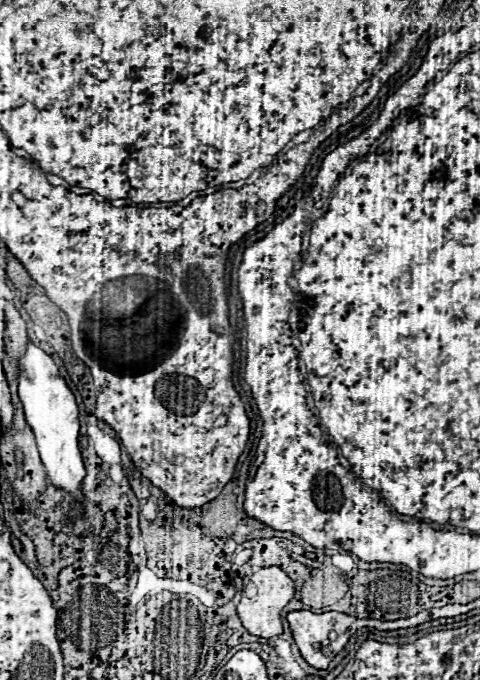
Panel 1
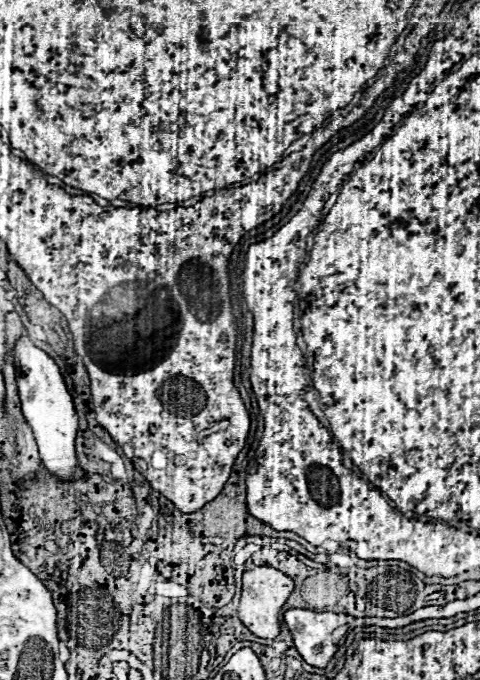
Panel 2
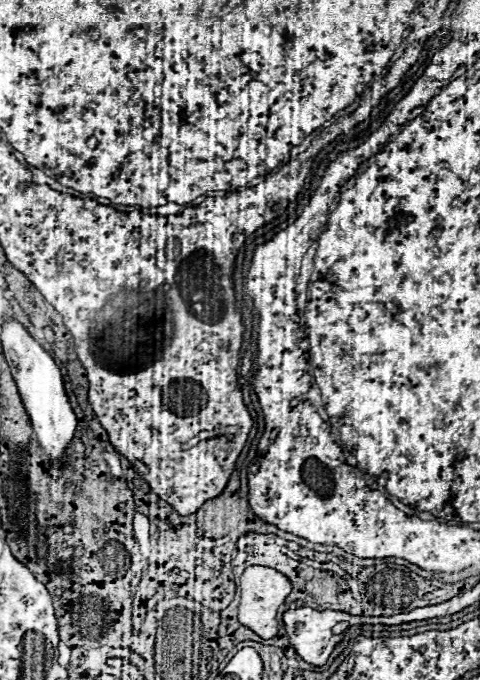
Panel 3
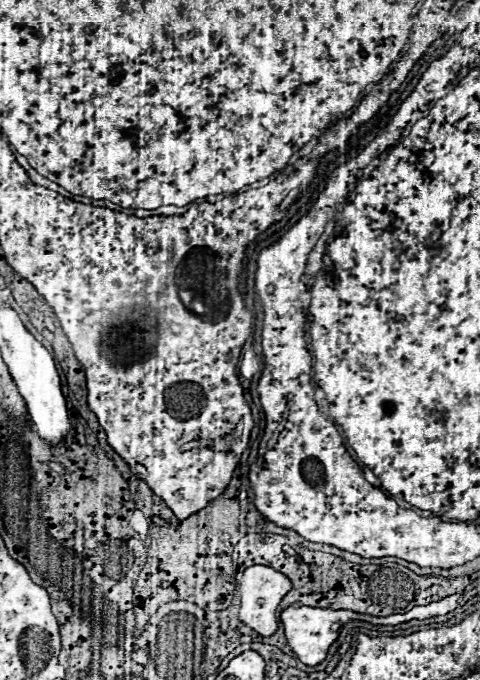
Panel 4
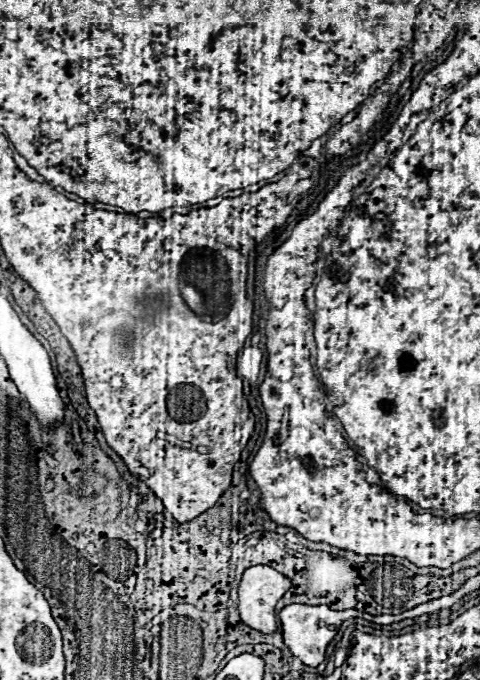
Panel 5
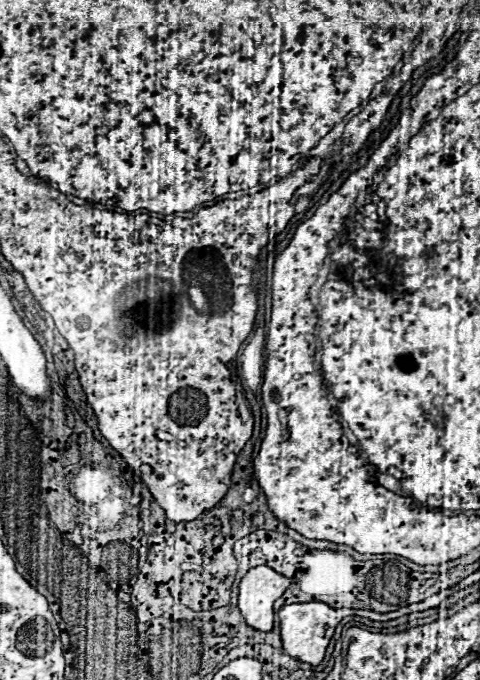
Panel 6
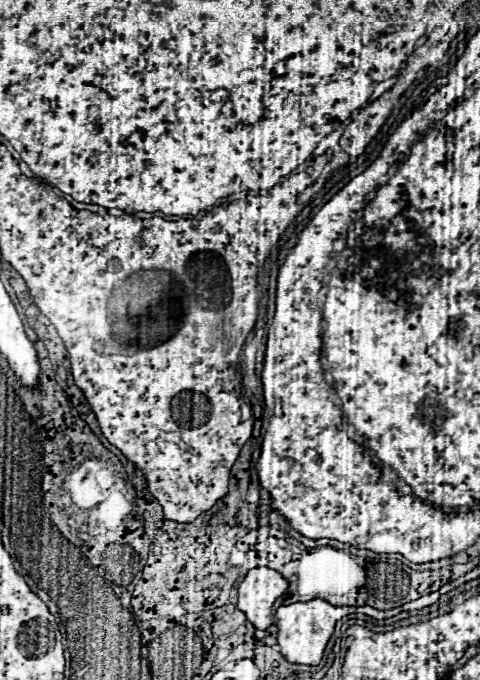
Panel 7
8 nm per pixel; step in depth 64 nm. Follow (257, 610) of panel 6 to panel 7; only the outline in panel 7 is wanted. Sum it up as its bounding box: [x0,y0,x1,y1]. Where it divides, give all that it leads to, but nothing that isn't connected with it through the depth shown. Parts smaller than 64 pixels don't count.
[238,568,288,628]

